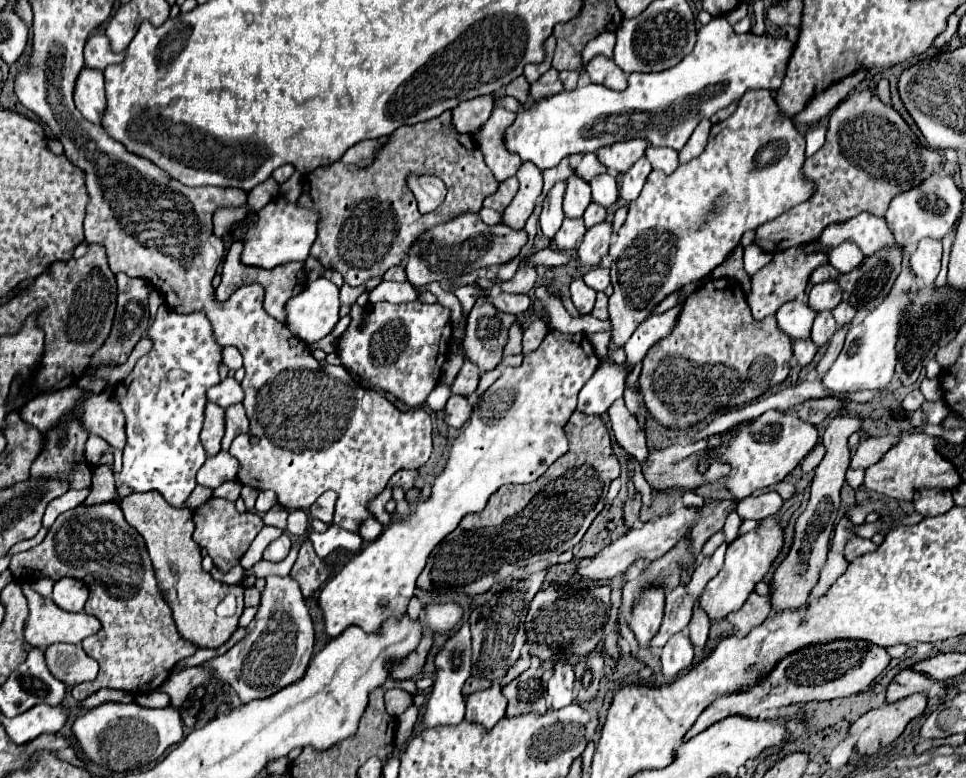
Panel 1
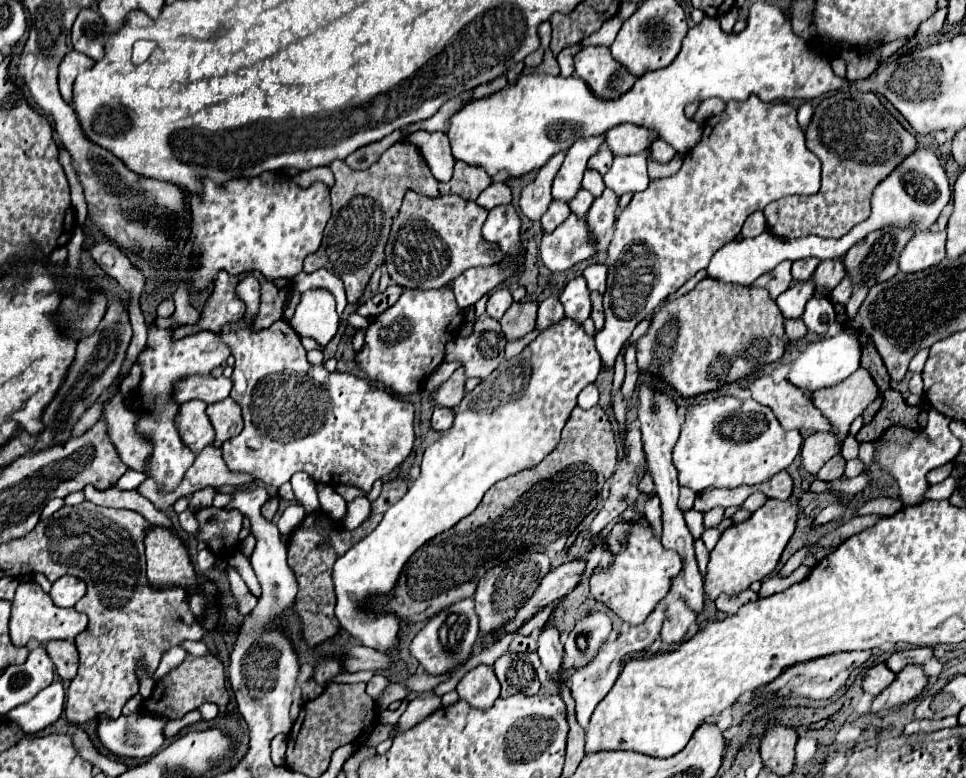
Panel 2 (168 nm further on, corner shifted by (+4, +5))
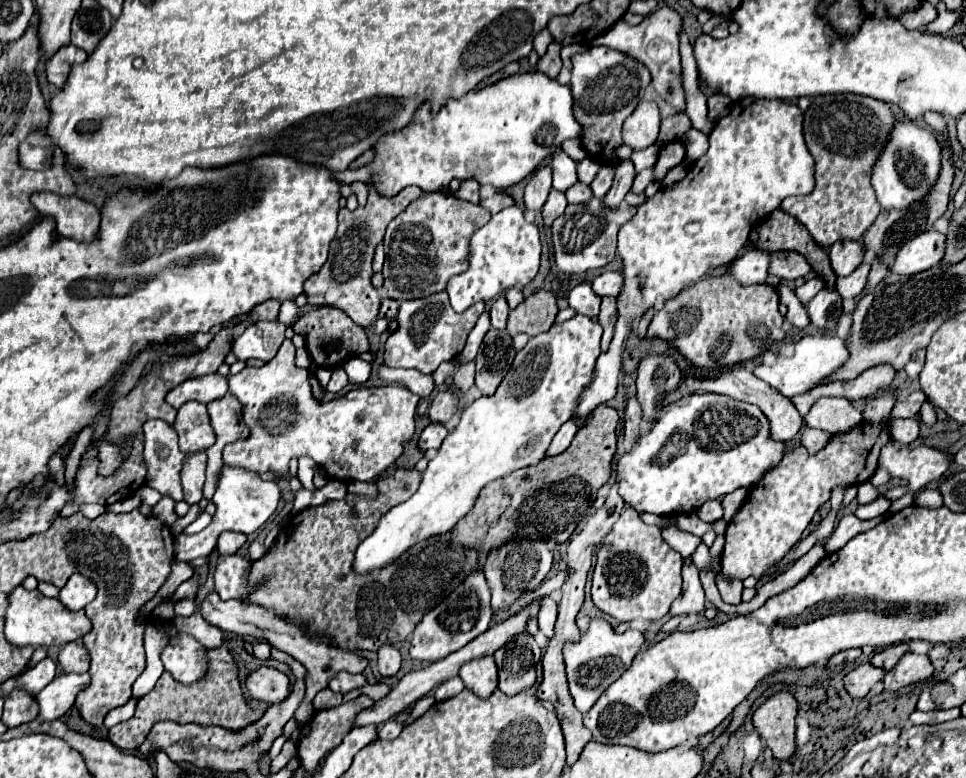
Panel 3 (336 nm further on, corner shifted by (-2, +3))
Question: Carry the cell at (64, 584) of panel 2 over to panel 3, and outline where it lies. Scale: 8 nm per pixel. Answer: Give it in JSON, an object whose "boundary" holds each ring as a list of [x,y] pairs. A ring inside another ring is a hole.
{"boundary":[[[74,574],[66,582],[66,586],[60,590],[58,600],[68,610],[82,610],[86,604],[90,604],[96,598],[96,586],[86,576]]]}

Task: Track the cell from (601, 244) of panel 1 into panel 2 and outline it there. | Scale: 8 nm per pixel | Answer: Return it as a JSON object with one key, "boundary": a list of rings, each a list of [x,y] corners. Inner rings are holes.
{"boundary":[[[606,188],[602,192],[602,196],[598,196],[592,202],[592,208],[586,214],[588,226],[590,226],[590,236],[596,240],[598,236],[602,236],[608,228],[614,226],[616,220],[616,208],[618,208],[618,196],[614,194],[614,190]]]}

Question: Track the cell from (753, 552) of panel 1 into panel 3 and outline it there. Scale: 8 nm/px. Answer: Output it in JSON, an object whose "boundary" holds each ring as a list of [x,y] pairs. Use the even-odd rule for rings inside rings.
{"boundary":[[[860,424],[846,434],[836,434],[814,456],[804,446],[796,446],[784,454],[780,466],[774,466],[726,528],[726,544],[720,560],[718,576],[732,580],[746,580],[754,576],[762,580],[768,570],[778,564],[790,548],[802,538],[802,532],[812,522],[814,512],[830,498],[830,490],[840,484],[862,484],[870,480],[878,466],[880,448],[890,440],[888,424]]]}

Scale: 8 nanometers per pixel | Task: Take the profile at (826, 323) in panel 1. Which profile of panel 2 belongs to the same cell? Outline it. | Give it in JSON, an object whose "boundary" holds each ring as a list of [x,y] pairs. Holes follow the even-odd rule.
{"boundary":[[[814,296],[806,304],[802,320],[808,326],[808,330],[824,336],[828,332],[828,328],[836,322],[836,312],[834,312],[832,304],[826,298]]]}

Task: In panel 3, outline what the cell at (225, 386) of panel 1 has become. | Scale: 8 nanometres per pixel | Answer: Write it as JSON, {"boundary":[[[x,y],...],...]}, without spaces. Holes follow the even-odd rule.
{"boundary":[[[210,374],[210,376],[190,378],[190,380],[182,382],[180,386],[176,386],[174,390],[170,390],[166,394],[166,402],[174,408],[180,408],[188,400],[208,404],[216,398],[224,398],[226,392],[228,392],[228,378],[224,378],[220,374]]]}

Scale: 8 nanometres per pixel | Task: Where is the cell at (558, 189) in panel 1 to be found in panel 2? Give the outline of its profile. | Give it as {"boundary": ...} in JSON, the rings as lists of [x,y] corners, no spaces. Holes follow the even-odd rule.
{"boundary":[[[558,152],[554,154],[548,164],[544,164],[536,178],[522,190],[522,196],[520,196],[520,210],[530,218],[530,220],[540,220],[542,214],[546,212],[548,204],[552,202],[552,194],[550,194],[550,186],[552,186],[552,180],[554,176],[558,174],[560,166],[562,166],[562,160],[564,160],[564,154],[566,152]]]}

